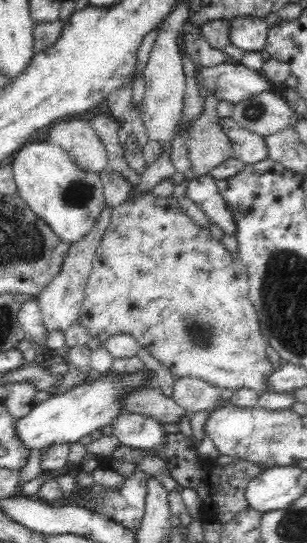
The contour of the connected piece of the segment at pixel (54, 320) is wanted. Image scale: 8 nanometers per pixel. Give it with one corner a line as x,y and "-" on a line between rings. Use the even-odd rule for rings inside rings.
104,205
100,209
100,215
96,219
94,226
76,243
72,243
66,251
66,257
62,261
62,267
58,271
58,275
43,287
42,291
35,297
40,308
40,315
42,316
45,329
50,331
67,330
72,324
76,322
78,311
80,311
80,303
82,303
82,293
84,293
84,285
86,279
90,275
96,251
100,246
100,241
105,235
111,223
113,208

